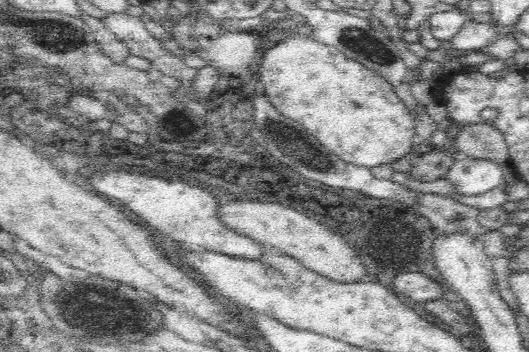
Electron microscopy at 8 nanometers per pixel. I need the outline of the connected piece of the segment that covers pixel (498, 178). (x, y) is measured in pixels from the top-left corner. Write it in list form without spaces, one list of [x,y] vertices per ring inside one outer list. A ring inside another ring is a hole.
[[[456,158],[444,176],[462,195],[482,195],[501,187],[503,170],[488,159]]]

